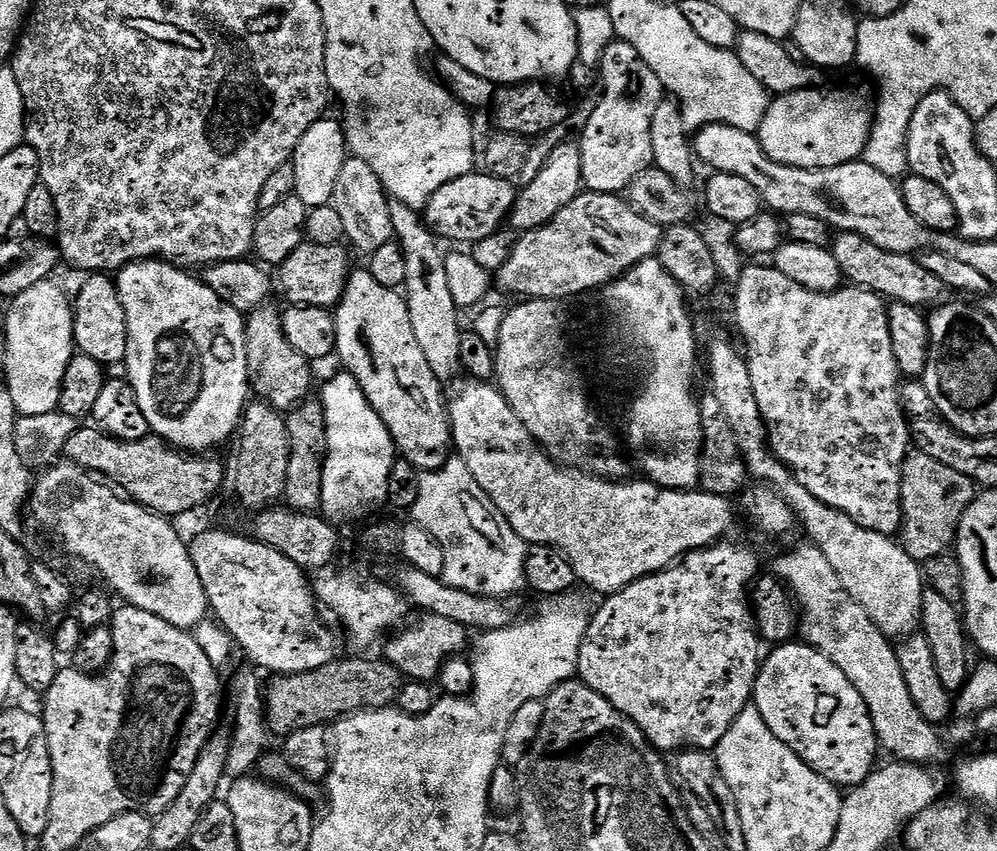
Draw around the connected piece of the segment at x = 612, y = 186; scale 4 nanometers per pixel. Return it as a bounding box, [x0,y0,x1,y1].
[578,38,666,194]

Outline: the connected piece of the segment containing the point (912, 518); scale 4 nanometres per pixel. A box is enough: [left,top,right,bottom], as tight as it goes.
[898,450,978,562]

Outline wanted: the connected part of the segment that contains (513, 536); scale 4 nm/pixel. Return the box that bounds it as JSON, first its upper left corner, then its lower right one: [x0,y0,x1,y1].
[410,458,529,598]

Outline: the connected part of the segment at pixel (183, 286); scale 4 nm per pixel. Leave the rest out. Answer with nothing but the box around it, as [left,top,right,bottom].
[115,260,250,454]

